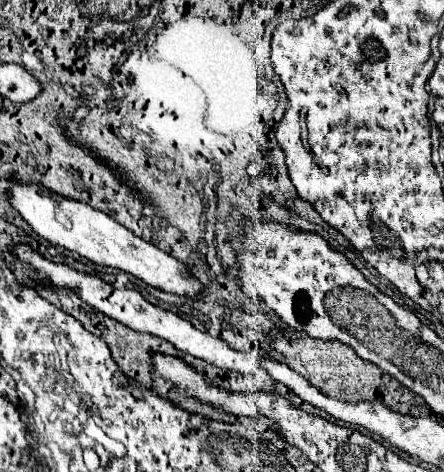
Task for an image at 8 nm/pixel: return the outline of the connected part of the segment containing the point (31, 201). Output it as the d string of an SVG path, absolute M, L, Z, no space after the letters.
M12 181L12 187L8 193L12 197L10 199L12 205L22 215L22 219L46 241L56 243L68 251L74 251L80 257L84 257L96 265L126 271L126 273L134 275L136 279L140 279L160 291L190 297L194 301L202 299L204 285L200 283L200 279L190 271L190 267L184 261L164 253L162 249L158 249L156 245L144 241L144 239L140 239L130 229L116 223L110 215L96 211L82 201L74 201L74 199L66 199L62 195L56 195L56 193L48 191L46 187L34 187L32 183Z

